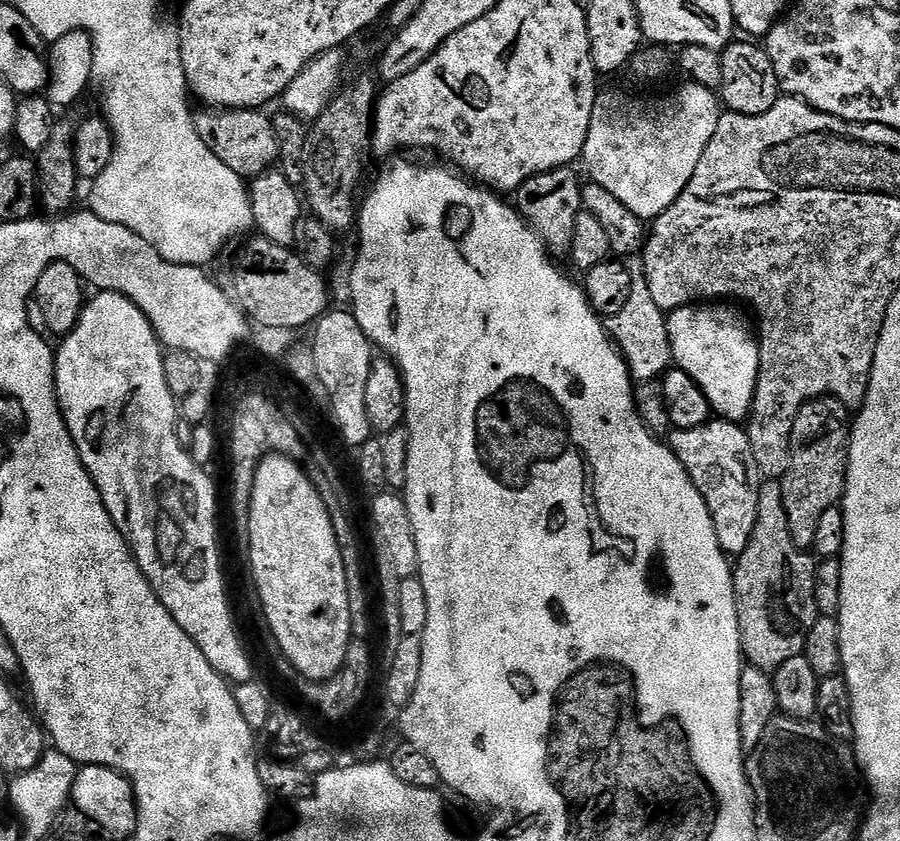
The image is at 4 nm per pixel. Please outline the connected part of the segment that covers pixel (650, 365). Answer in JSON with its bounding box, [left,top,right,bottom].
[604,257,673,383]

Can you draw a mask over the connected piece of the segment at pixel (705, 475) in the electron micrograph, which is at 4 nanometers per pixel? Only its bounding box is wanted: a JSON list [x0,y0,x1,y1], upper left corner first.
[670,418,762,558]

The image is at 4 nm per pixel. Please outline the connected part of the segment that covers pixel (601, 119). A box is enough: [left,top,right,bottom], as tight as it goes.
[582,82,722,222]

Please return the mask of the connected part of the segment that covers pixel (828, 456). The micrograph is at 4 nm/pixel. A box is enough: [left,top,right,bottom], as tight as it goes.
[780,398,850,550]

